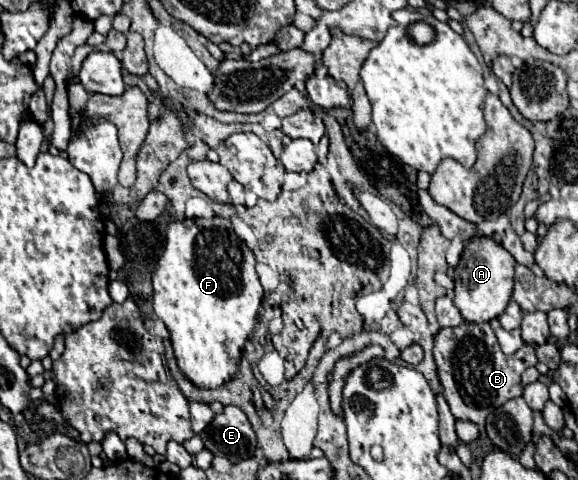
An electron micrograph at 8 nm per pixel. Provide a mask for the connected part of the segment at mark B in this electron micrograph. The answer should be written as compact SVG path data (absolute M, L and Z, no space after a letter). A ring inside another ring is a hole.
M462 322L456 328L444 328L434 338L434 360L438 366L438 376L444 386L444 396L450 404L450 410L456 420L468 420L474 424L484 424L488 414L500 404L506 404L512 398L522 396L520 374L536 366L534 348L524 344L516 354L506 356L490 328L490 324L468 324Z

